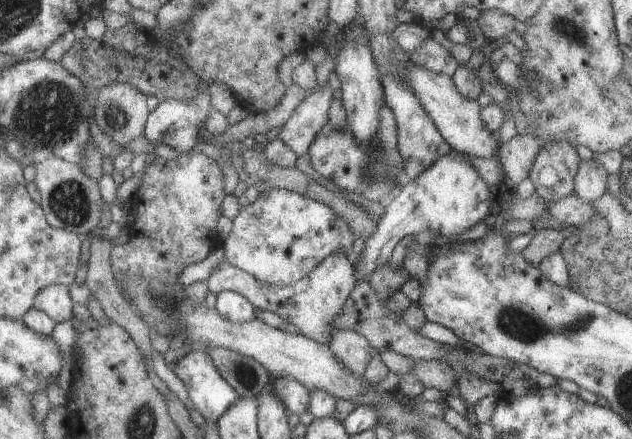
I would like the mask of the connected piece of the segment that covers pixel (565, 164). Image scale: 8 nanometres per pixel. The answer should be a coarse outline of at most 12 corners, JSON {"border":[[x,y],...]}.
{"border":[[546,141],[528,177],[543,201],[573,192],[581,159],[566,141]]}

